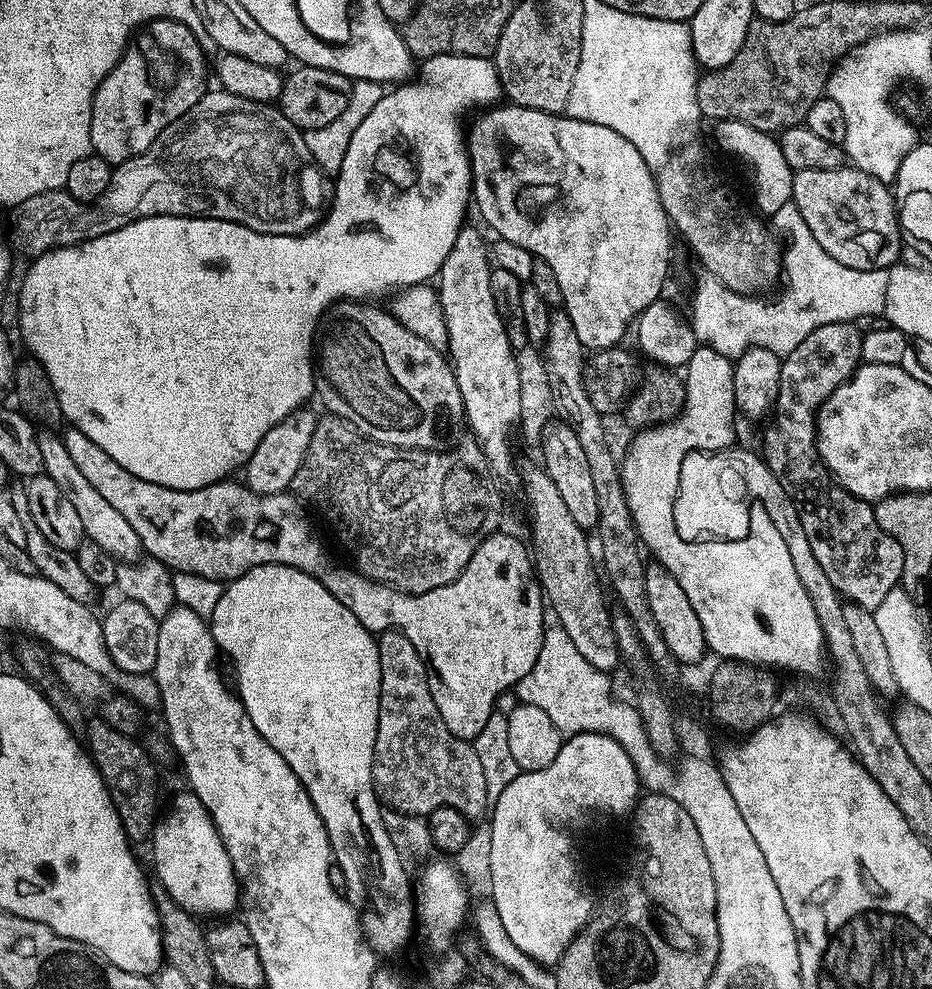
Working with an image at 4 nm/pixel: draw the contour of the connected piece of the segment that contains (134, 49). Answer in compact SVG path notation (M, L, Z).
M154 20L135 33L119 62L98 86L92 103L92 152L115 166L140 156L206 91L206 53L194 34L176 20Z

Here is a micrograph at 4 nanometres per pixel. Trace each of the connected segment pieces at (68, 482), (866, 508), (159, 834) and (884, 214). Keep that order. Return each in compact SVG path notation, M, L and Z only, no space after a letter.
M41 431L36 441L44 463L43 475L54 478L54 482L58 482L66 498L74 502L74 510L78 510L78 518L82 518L85 537L102 546L102 550L106 550L109 556L119 561L135 561L141 555L142 549L138 534L134 534L134 526L130 526L130 522L126 522L126 518L122 518L122 514L118 514L118 510L114 510L114 506L110 506L110 502L106 502L106 498L102 498L102 494L98 494L98 490L90 486L90 482L86 482L86 478L82 478L82 470L74 466L74 458L70 458L70 454L64 448L63 439L52 432Z
M849 321L830 322L829 325L819 326L814 330L809 337L793 353L783 357L780 366L780 389L778 390L778 398L776 399L776 407L770 417L772 425L768 428L768 449L763 450L762 456L768 463L768 468L772 471L779 480L787 485L789 494L793 497L799 508L802 530L806 530L806 542L810 542L810 550L814 550L814 558L818 558L818 566L822 566L822 570L830 578L830 582L840 593L845 601L860 604L861 607L869 610L876 609L884 598L892 589L901 583L903 572L903 554L906 551L905 545L900 545L894 537L891 536L891 531L882 529L878 526L876 521L876 513L873 505L867 500L862 500L858 496L853 496L852 493L845 490L839 483L834 482L833 477L827 468L824 467L823 459L818 455L818 417L820 415L820 408L830 398L830 394L834 394L834 390L838 390L838 386L842 386L848 381L860 367L862 363L862 342L864 341L865 333L860 330L859 323Z
M183 791L169 802L165 812L163 809L150 837L159 887L164 888L182 910L196 918L231 917L231 912L235 908L237 911L240 904L240 881L236 879L226 846L210 814L193 792Z
M841 166L830 170L817 168L802 169L795 173L793 178L793 194L791 203L800 204L799 219L810 230L816 240L818 248L826 251L844 266L854 270L870 271L872 268L889 269L901 259L900 236L902 229L898 215L898 205L891 187L888 188L871 171L863 172L860 166L848 168Z

